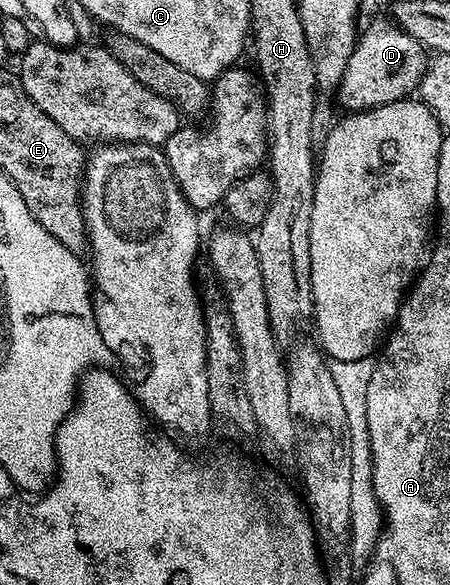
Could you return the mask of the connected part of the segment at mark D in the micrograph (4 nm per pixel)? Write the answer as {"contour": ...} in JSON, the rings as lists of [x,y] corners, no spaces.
{"contour":[[[385,18],[374,19],[365,30],[363,27],[359,31],[338,91],[339,105],[341,102],[345,111],[373,110],[375,106],[405,101],[417,93],[420,77],[428,68],[430,58],[423,44],[397,26],[395,21]]]}

